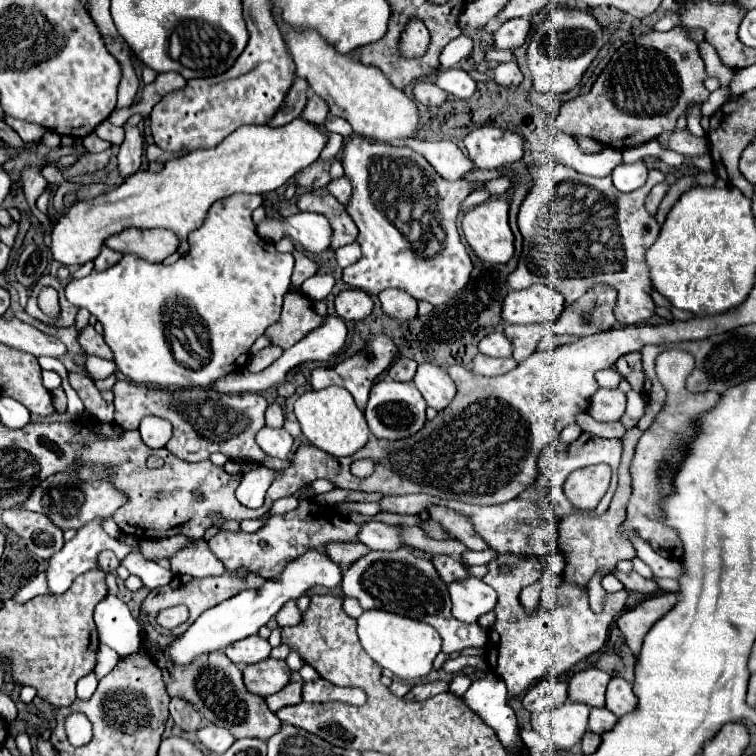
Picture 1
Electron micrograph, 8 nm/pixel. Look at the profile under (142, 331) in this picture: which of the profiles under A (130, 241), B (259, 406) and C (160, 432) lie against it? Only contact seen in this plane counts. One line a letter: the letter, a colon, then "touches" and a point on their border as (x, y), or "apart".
A: touches (143, 258)
B: touches (164, 389)
C: apart

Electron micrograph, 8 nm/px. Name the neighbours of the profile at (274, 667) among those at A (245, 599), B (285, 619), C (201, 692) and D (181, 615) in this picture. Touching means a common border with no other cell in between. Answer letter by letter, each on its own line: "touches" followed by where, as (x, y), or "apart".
A: apart
B: apart
C: touches (247, 688)
D: apart

